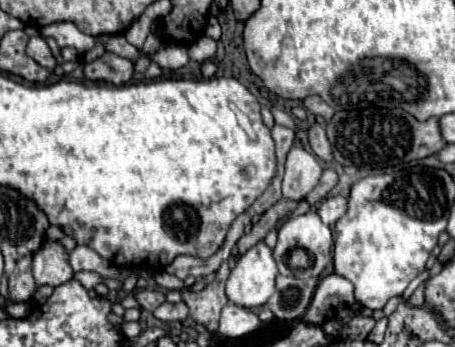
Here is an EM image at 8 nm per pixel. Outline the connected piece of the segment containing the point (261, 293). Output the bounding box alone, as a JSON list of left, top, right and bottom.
[226,242,277,308]

